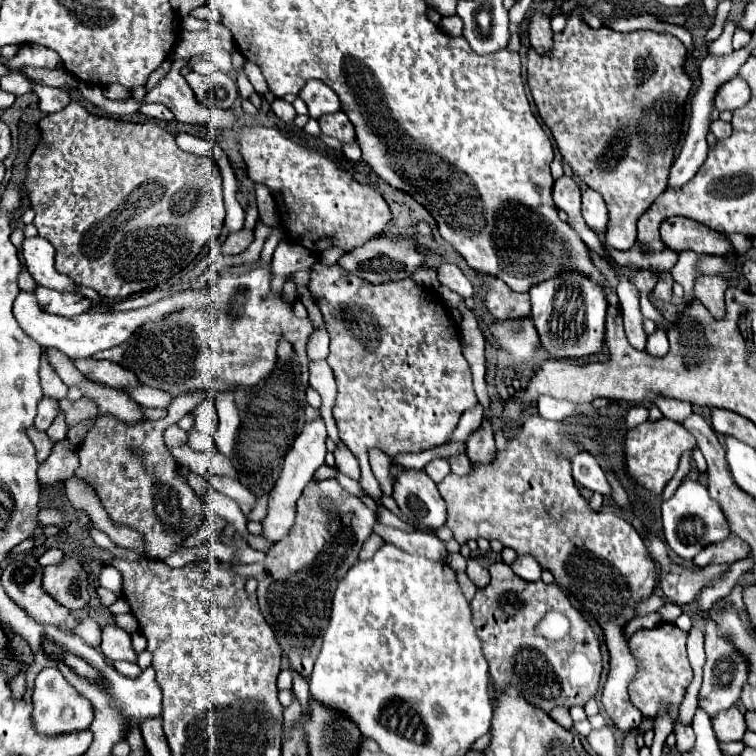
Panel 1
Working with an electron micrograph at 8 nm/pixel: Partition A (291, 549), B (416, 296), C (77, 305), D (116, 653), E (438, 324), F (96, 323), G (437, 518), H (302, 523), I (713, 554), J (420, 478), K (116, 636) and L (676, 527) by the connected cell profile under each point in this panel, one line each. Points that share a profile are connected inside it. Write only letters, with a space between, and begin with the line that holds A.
A H
B E
C
D K
F
G J
I
L

